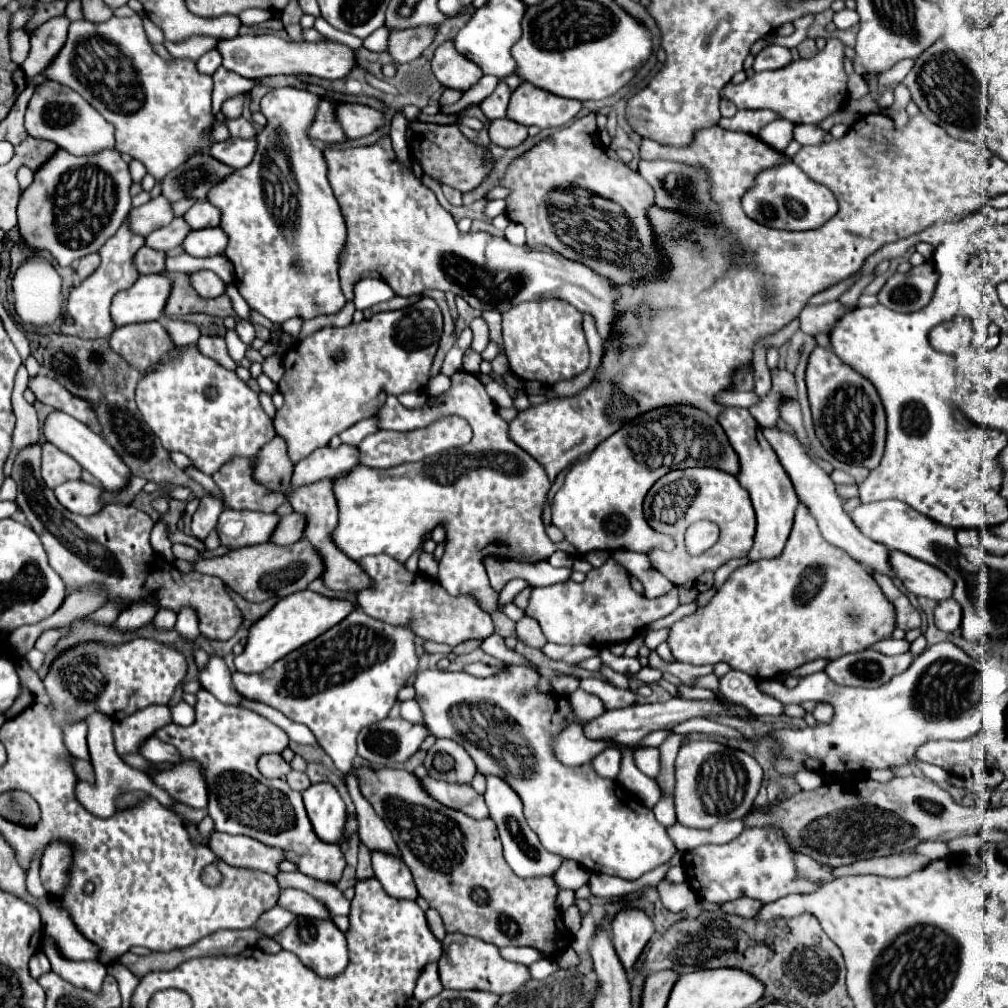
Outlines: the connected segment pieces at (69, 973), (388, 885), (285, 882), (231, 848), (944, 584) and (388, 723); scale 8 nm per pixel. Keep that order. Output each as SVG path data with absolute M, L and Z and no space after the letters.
M49 936L43 942L43 952L49 956L53 972L59 974L63 980L71 982L77 988L85 988L89 992L101 994L101 986L103 986L103 980L107 976L107 968L101 962L93 962L93 960L69 962L69 960L63 960L53 938L49 938Z
M375 850L371 852L373 856L373 870L381 886L389 892L393 898L417 898L417 888L411 878L409 866L403 862L401 856L385 852L385 850Z
M279 872L277 874L277 882L281 886L301 888L307 894L311 894L313 898L319 898L319 902L325 908L329 908L327 912L331 916L337 916L337 914L347 916L349 914L349 900L343 896L343 892L335 884L321 882L317 878L311 878L307 874L301 874L301 872Z
M215 832L211 836L209 848L231 866L257 868L273 876L277 874L279 860L283 860L283 854L279 850L273 850L249 836L229 836Z
M891 552L891 562L903 586L911 594L931 598L935 602L943 602L953 596L955 584L949 576L945 576L943 570L927 562L921 562L913 556L907 556L903 552Z
M385 718L357 736L357 754L371 766L407 762L427 736L427 728L403 718Z

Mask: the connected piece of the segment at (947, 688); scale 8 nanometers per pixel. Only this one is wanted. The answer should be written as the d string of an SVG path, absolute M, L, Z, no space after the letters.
M939 642L931 648L927 648L921 656L913 660L913 664L893 676L889 682L877 688L845 688L837 686L825 672L815 672L805 678L795 688L787 688L781 680L763 680L759 684L759 690L781 698L781 702L787 704L803 704L807 700L817 702L829 702L835 708L835 718L831 724L817 724L815 728L805 730L777 730L773 732L773 738L781 744L781 758L777 758L775 768L779 772L795 774L797 770L813 770L813 772L839 772L843 766L847 770L873 770L873 768L891 768L907 764L913 756L917 746L921 746L927 740L965 740L971 738L981 730L981 712L979 712L979 670L977 662L967 656L961 648L957 648L951 642Z

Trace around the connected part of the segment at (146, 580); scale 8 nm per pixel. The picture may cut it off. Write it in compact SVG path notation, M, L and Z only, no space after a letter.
M31 444L25 446L23 450L19 450L15 464L13 464L13 472L11 478L17 482L17 504L19 508L25 512L31 528L35 530L35 534L41 538L45 552L49 556L49 564L51 568L61 574L65 586L69 592L89 584L89 582L99 582L107 588L109 592L109 600L125 600L125 604L129 606L129 602L137 602L139 598L155 596L159 600L159 606L163 608L171 608L171 610L181 610L181 606L193 606L197 610L199 616L199 628L201 634L211 638L211 640L229 640L235 630L241 626L241 612L237 610L237 606L233 604L233 600L227 596L225 586L219 578L215 576L205 576L199 572L181 576L179 570L171 564L165 562L161 556L157 556L149 544L149 534L153 528L153 520L141 512L135 510L131 506L117 506L117 504L107 504L101 512L91 514L91 516L77 516L73 512L69 512L67 508L63 508L53 490L45 486L43 478L41 478L41 446L39 444Z

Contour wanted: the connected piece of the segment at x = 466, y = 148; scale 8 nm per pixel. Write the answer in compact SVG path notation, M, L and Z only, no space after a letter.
M415 122L409 126L411 128L411 138L421 138L423 146L419 154L415 154L421 164L425 174L437 178L441 184L449 184L451 188L457 188L461 192L469 192L481 184L481 180L489 174L491 164L483 164L483 148L471 144L455 124L425 124L425 122Z

